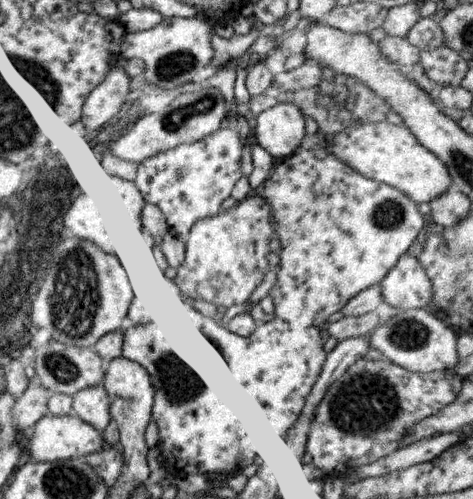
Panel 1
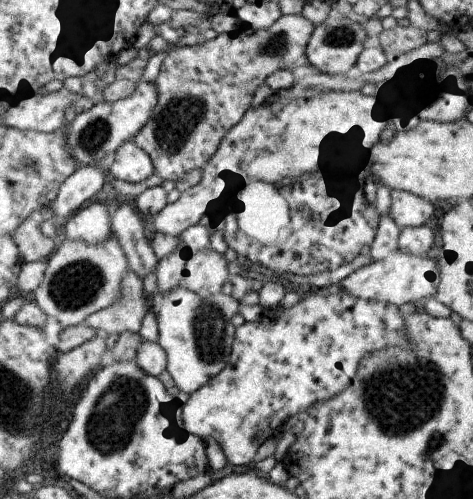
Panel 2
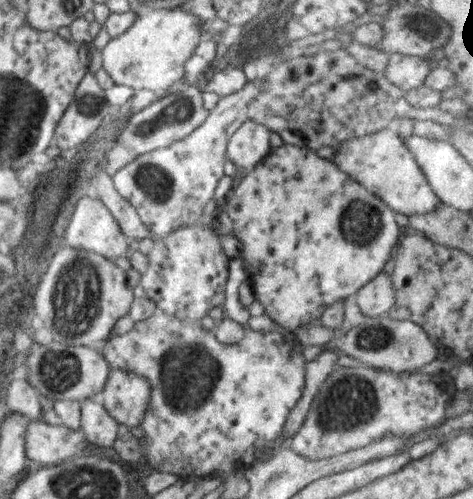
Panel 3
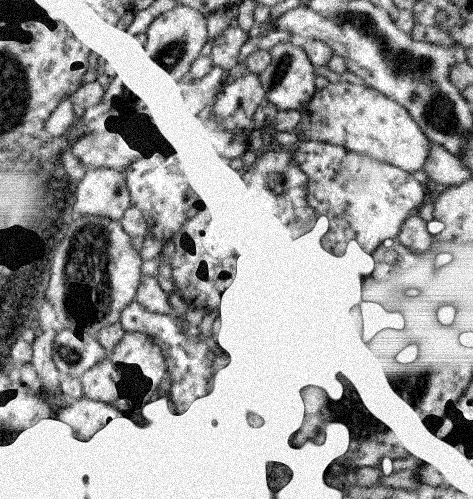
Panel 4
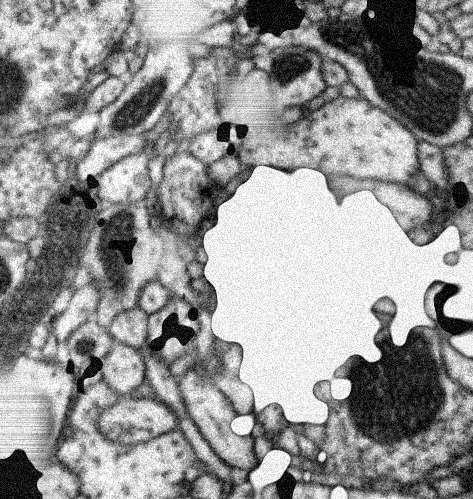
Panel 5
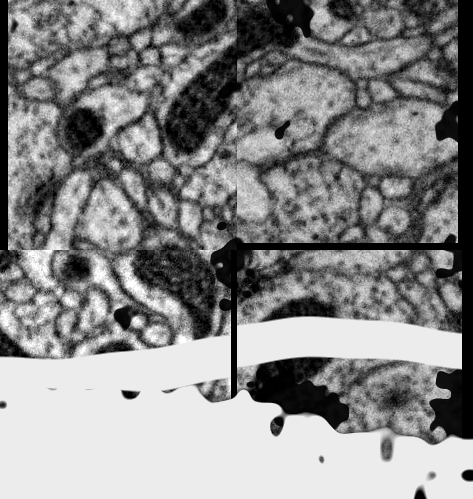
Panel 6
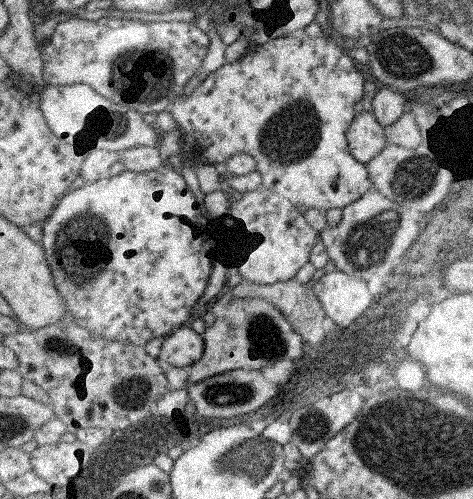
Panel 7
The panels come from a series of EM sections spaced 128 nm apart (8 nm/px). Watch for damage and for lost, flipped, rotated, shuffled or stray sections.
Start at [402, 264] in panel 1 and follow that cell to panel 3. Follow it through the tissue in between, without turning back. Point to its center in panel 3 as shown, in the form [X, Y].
[375, 299]

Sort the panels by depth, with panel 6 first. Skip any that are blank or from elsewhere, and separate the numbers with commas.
6, 2, 5, 4, 1, 3, 7

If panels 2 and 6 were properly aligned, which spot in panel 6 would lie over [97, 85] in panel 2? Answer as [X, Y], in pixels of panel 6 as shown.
[105, 67]

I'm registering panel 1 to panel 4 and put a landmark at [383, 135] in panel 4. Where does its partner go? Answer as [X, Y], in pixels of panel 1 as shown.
[381, 162]

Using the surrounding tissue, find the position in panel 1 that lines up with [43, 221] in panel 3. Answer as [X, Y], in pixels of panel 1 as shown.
[45, 220]

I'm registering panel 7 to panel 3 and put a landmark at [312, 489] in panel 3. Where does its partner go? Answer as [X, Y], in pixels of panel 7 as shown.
[200, 0]

